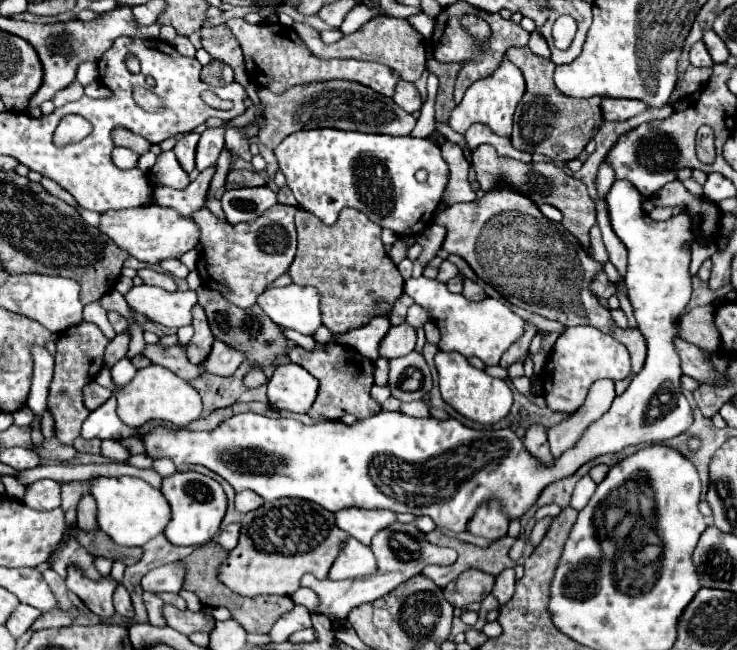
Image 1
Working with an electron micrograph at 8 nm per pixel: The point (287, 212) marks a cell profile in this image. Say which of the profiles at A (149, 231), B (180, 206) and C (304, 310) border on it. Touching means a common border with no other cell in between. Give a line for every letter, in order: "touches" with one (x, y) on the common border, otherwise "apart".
A: touches (198, 228)
B: touches (197, 210)
C: touches (262, 293)

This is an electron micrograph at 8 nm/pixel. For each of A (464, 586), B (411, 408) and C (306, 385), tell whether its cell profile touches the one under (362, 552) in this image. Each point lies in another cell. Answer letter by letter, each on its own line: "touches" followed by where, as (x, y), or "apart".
A: apart
B: apart
C: apart

